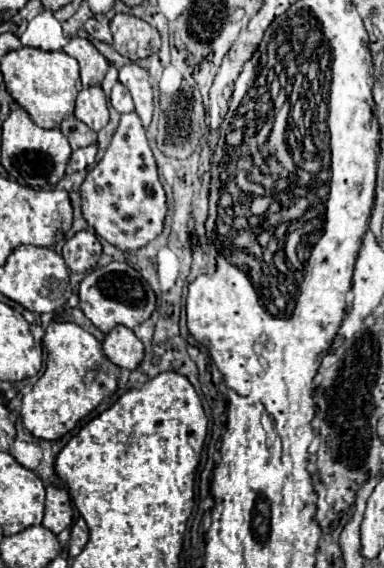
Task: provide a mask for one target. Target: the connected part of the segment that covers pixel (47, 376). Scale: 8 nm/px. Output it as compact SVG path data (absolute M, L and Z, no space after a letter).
M52 322L42 340L46 352L46 370L22 398L22 422L32 436L42 440L58 440L70 432L76 422L88 416L104 398L118 388L120 368L102 352L102 344L78 324Z

